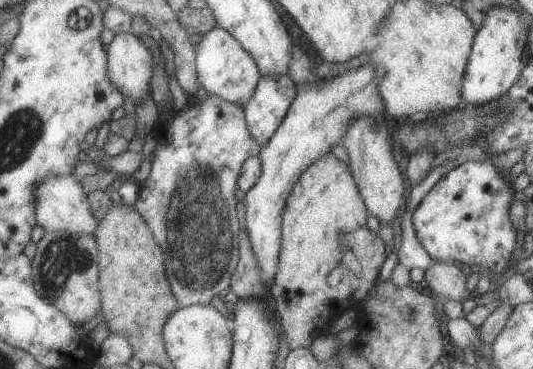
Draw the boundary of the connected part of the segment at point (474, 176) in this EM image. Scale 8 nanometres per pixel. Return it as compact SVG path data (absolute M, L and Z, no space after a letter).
M466 161L434 183L412 213L416 239L434 263L452 265L456 261L476 265L478 269L488 267L492 275L500 275L506 265L510 267L514 263L510 253L516 231L508 219L508 209L516 195L506 179L498 175L490 161Z

